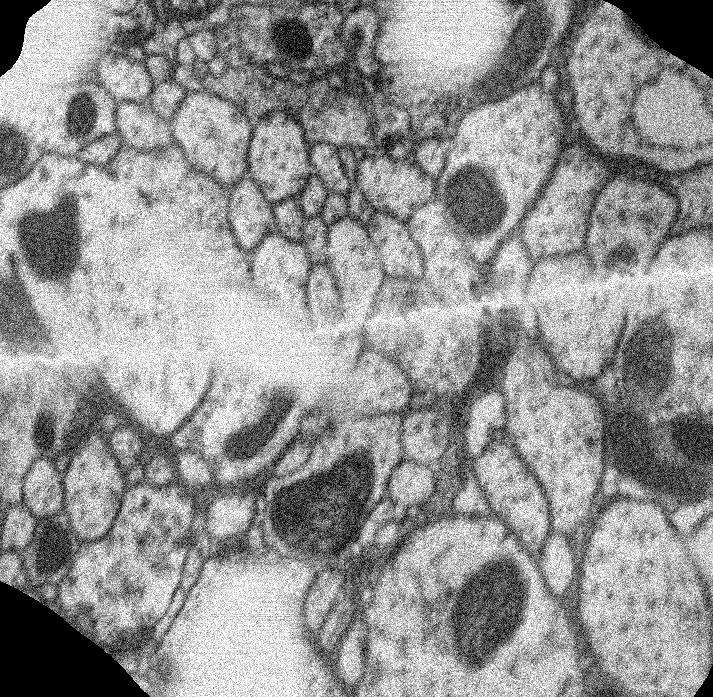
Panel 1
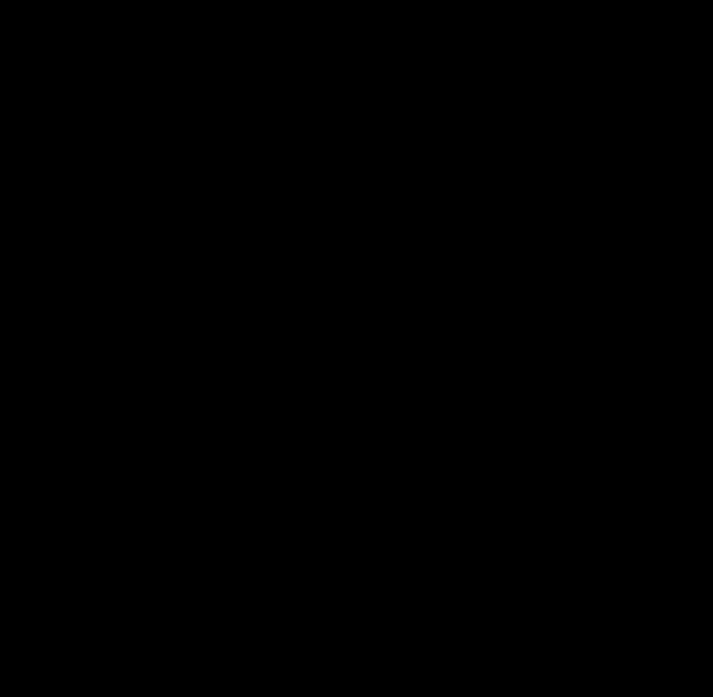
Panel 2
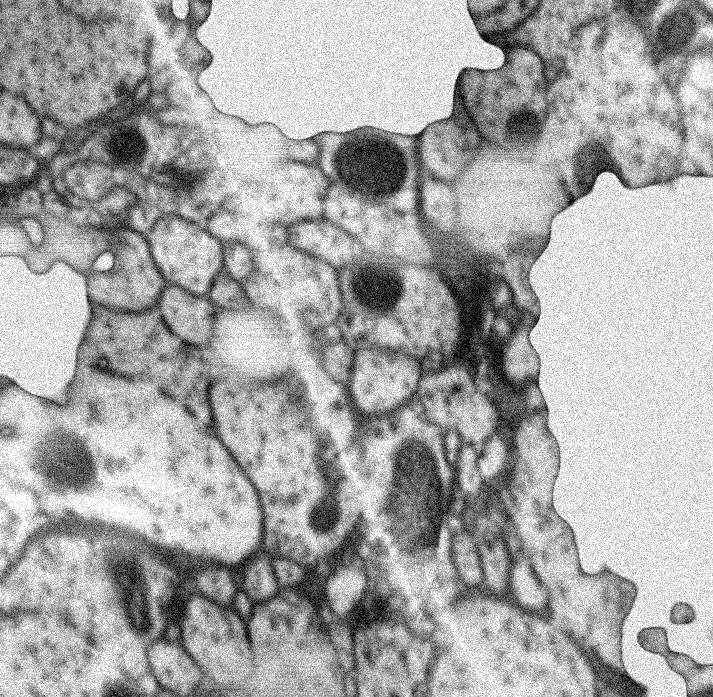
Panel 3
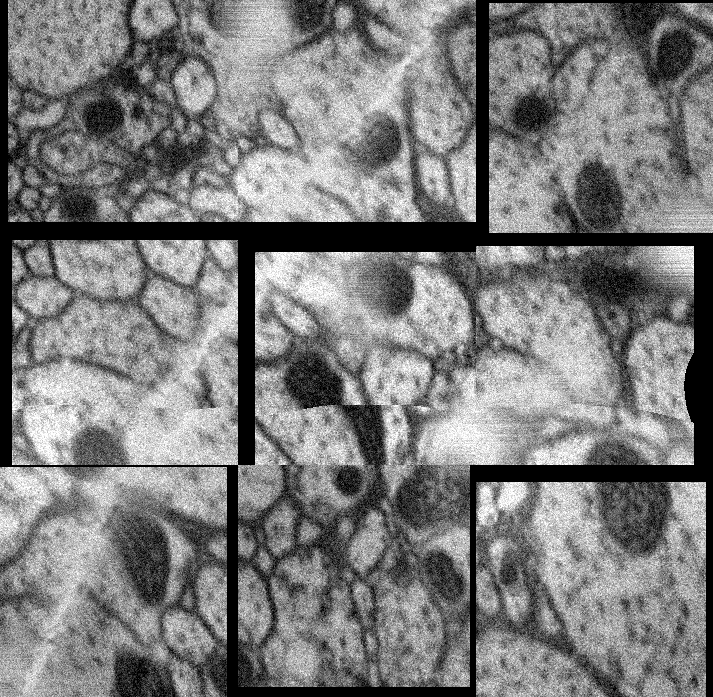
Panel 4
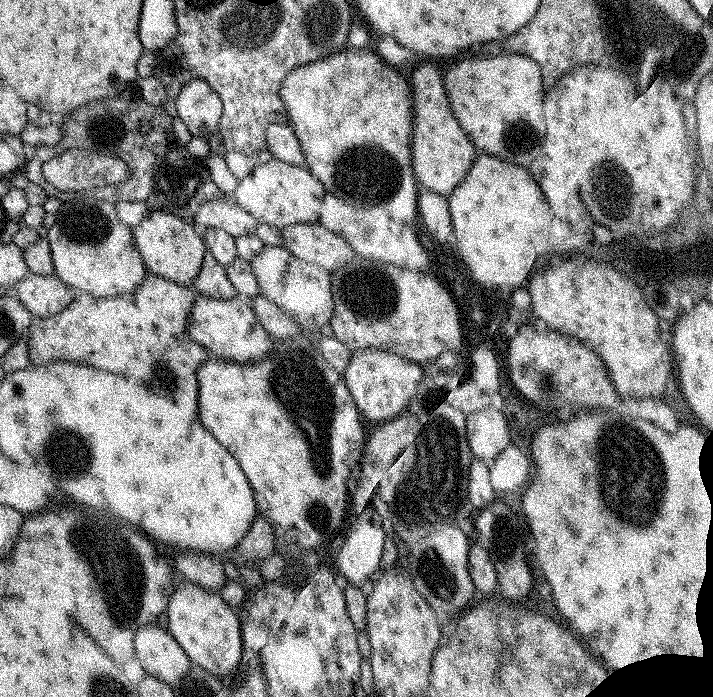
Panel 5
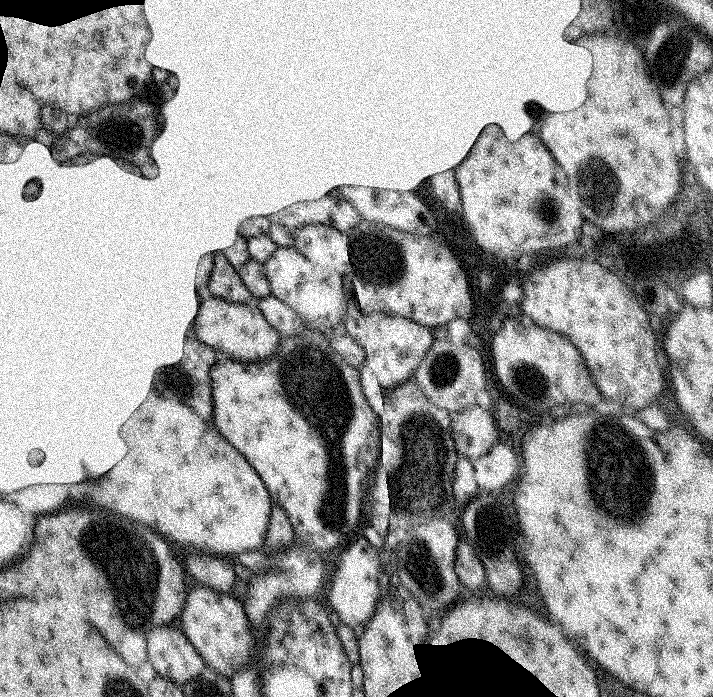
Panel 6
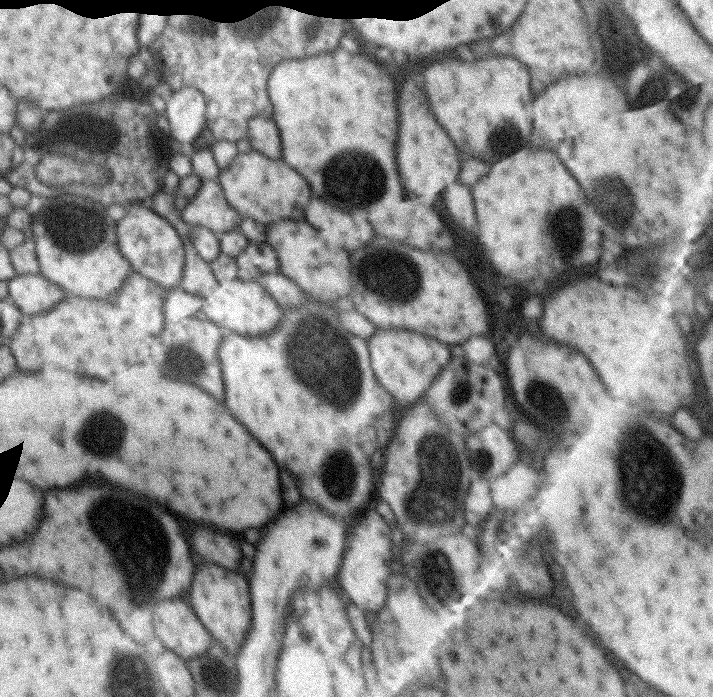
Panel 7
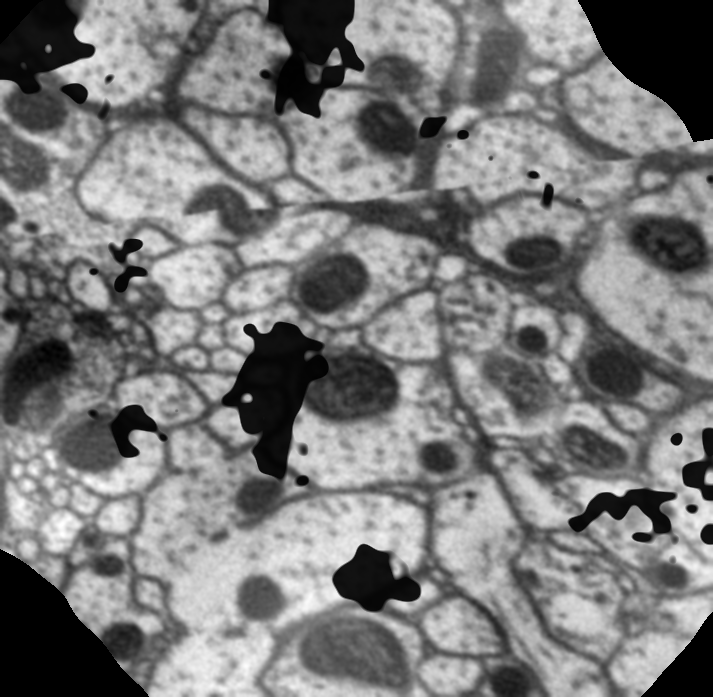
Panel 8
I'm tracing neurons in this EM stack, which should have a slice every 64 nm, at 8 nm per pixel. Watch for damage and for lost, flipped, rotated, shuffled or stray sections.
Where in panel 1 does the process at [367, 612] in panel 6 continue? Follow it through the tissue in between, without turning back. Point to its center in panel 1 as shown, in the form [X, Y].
[229, 517]

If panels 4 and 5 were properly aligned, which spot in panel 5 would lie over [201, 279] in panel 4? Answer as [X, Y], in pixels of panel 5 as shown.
[202, 278]

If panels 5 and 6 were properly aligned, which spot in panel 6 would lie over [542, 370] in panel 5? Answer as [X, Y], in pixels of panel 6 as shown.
[528, 366]

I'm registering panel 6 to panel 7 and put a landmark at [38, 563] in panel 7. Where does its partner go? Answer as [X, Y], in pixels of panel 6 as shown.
[28, 584]

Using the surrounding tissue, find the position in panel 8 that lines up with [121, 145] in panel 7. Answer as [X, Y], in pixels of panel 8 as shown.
[67, 354]

